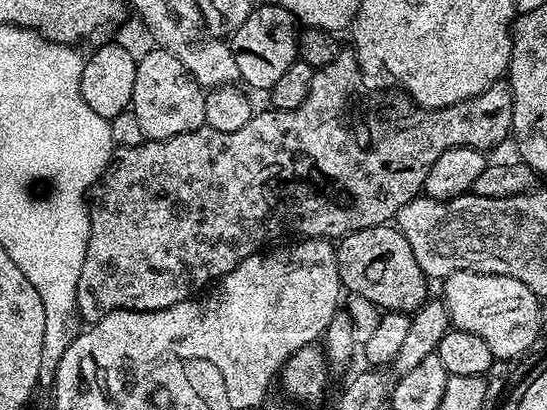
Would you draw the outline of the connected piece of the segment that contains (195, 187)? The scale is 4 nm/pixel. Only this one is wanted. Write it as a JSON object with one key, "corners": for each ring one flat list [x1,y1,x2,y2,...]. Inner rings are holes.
{"corners":[[341,48,329,66,314,69,309,95,294,110,266,108,267,110,262,114,261,111,254,113,253,118,247,120,247,124,243,124,243,128,239,128,239,132,219,132,215,128,204,125,197,130,183,132,179,136,171,136,167,140,158,142,146,140,140,146,124,147,110,162,109,167,102,172,101,177,97,179,97,184,93,187,91,197,88,199,87,256,83,256,83,272,79,272,79,284,77,285,76,313,79,318,82,318,85,324,92,324,98,322,102,316,109,314,112,310,171,308,171,304,179,304,183,300,200,295,202,291,212,287,227,272,231,272,233,266,238,266,243,260,247,260,247,256,262,253,270,244,281,240,276,240,276,238,281,238,284,234,340,240,346,234,356,230,392,223,396,219,397,213,424,191,427,172,431,172,431,164,435,164,435,160,439,160,439,156,443,152,460,146,486,152,492,151,492,146,497,146,504,138,510,137,513,128,513,97,509,91,509,83,505,80,491,84,483,92,479,92,479,96,468,98,459,104,451,104,447,108,438,110,418,109,416,111,418,121,411,123,410,126,405,117,409,114,411,99,401,87,394,87,393,97,391,97,365,96,366,86,365,74,357,65,356,54,352,49],[353,75,357,76,357,82,355,82,353,98,348,98,350,79,353,79]]}

